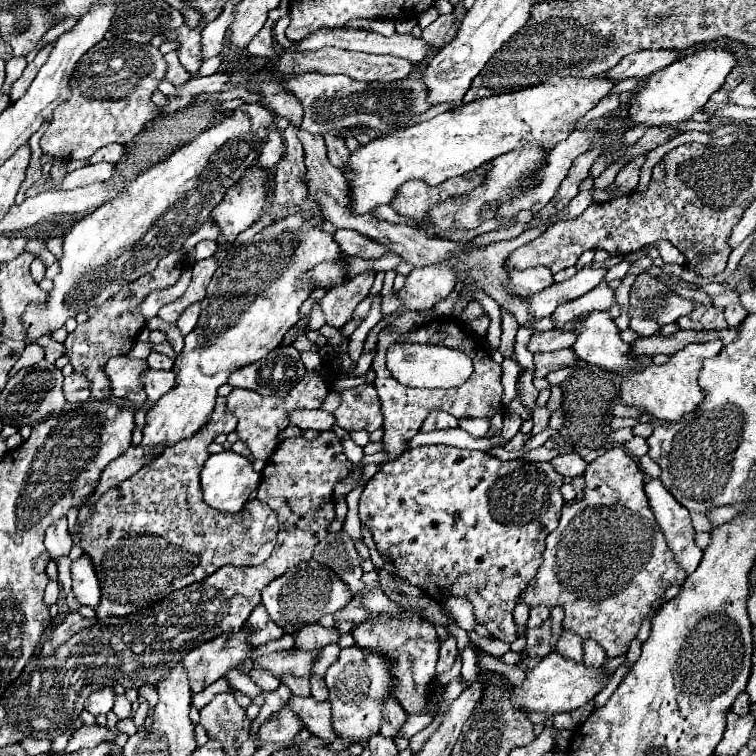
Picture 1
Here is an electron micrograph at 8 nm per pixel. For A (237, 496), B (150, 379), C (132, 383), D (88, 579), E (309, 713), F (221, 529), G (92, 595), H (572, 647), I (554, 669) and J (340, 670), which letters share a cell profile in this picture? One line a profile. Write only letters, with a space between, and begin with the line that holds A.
A
B
C
D G
E
F
H
I
J

